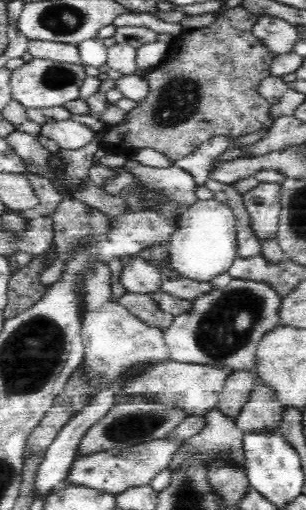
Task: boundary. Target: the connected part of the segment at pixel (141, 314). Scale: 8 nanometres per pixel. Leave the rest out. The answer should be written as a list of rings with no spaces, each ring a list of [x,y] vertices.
[[[125,292],[119,303],[141,321],[159,329],[167,329],[173,323],[175,315],[163,311],[150,294]]]

